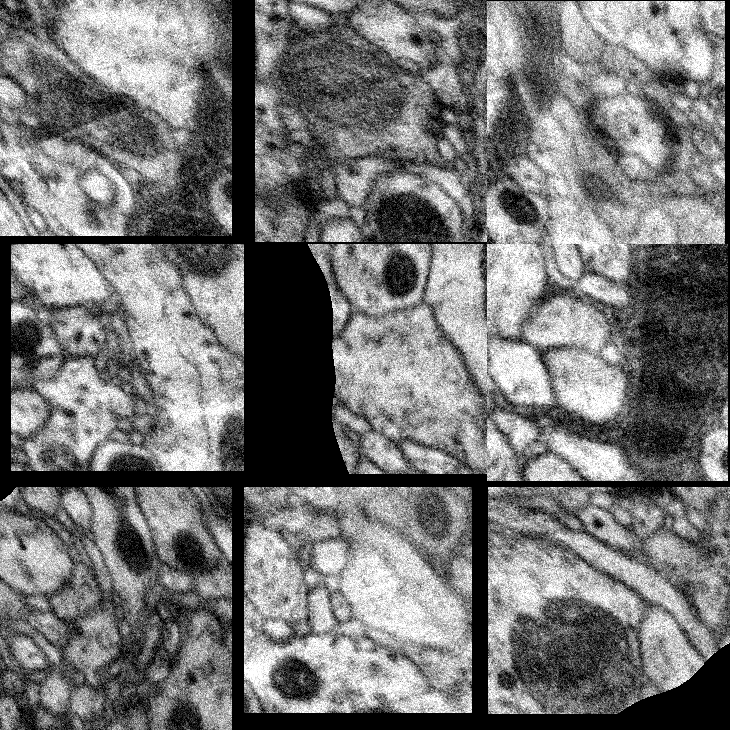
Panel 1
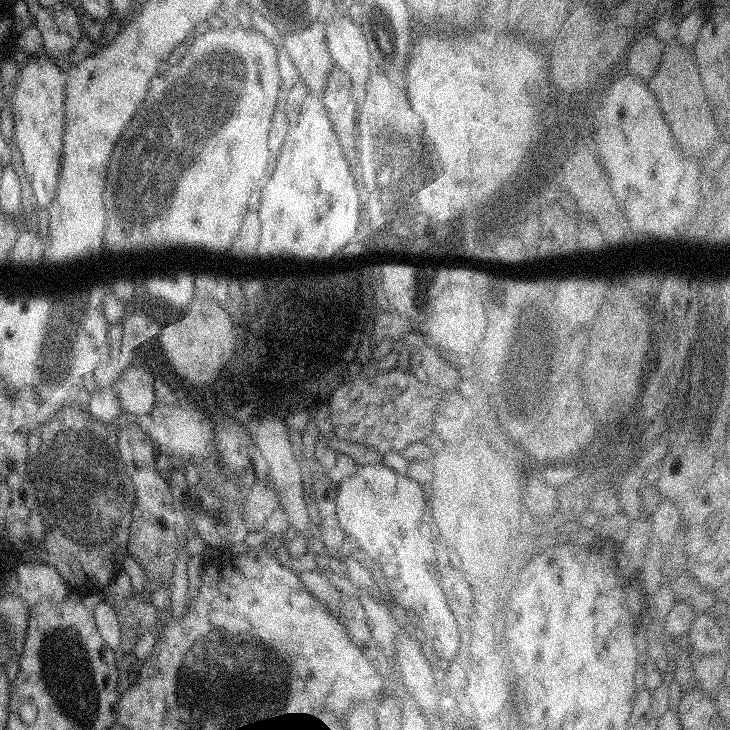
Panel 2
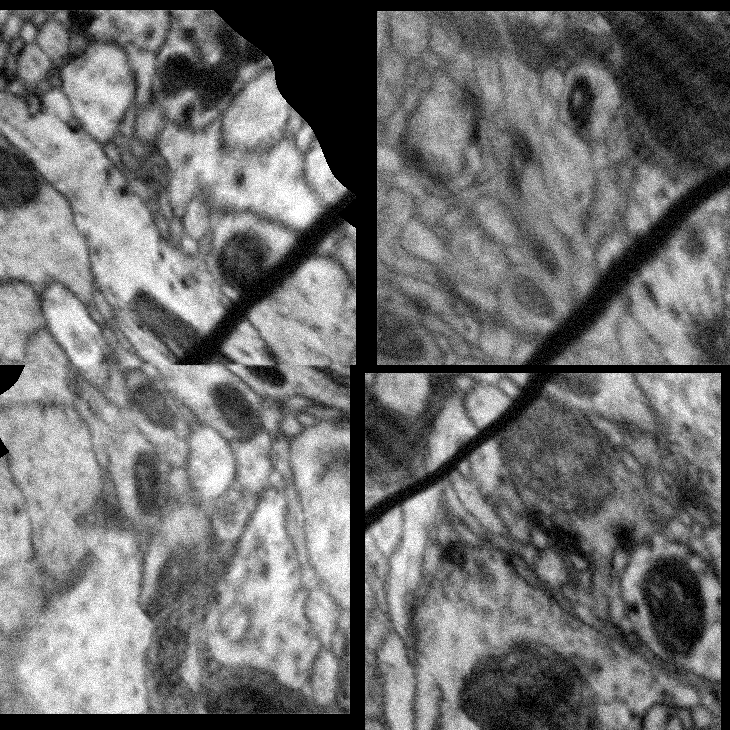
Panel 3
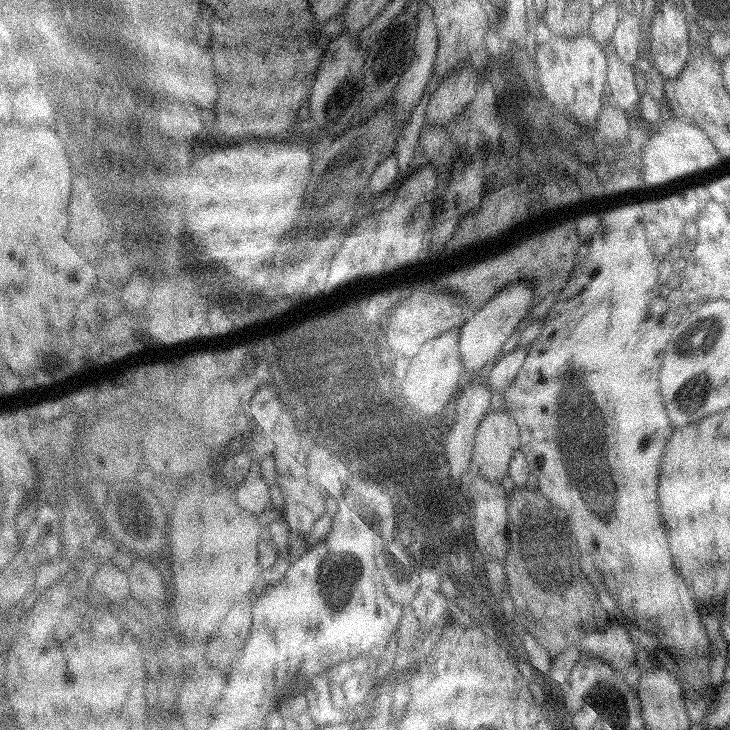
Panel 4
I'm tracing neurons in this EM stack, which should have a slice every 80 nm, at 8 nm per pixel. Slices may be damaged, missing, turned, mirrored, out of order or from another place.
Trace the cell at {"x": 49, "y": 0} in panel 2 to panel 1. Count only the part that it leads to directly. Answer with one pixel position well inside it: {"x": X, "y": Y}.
{"x": 27, "y": 655}

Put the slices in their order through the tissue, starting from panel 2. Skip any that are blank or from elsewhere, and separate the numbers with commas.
2, 3, 1, 4

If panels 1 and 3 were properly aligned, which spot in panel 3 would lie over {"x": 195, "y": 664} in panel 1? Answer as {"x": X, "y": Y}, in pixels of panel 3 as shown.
{"x": 325, "y": 455}

